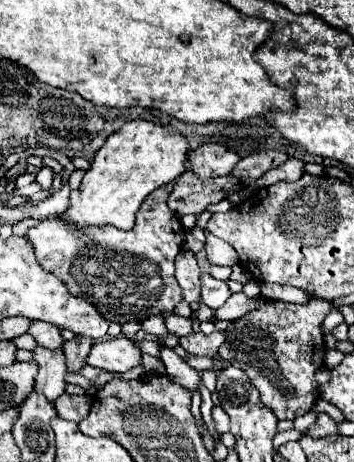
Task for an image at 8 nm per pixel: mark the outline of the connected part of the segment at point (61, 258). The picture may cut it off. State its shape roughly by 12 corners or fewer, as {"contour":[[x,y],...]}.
{"contour":[[157,188],[129,232],[27,232],[37,260],[109,322],[173,314],[185,230]]}

